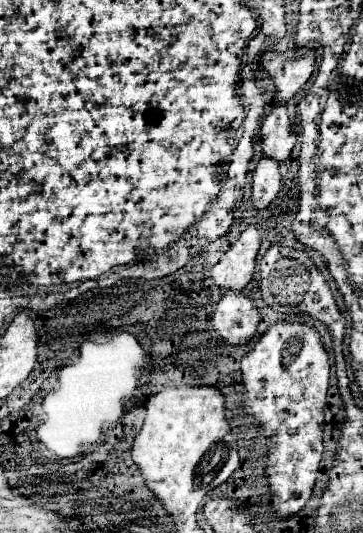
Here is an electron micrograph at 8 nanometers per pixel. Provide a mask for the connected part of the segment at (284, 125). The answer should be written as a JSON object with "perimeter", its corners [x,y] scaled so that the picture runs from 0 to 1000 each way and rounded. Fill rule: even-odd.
{"perimeter":[[[758,195],[752,206],[725,221],[719,233],[725,289],[769,304],[796,296],[796,285],[813,274],[813,236],[791,199]]]}

